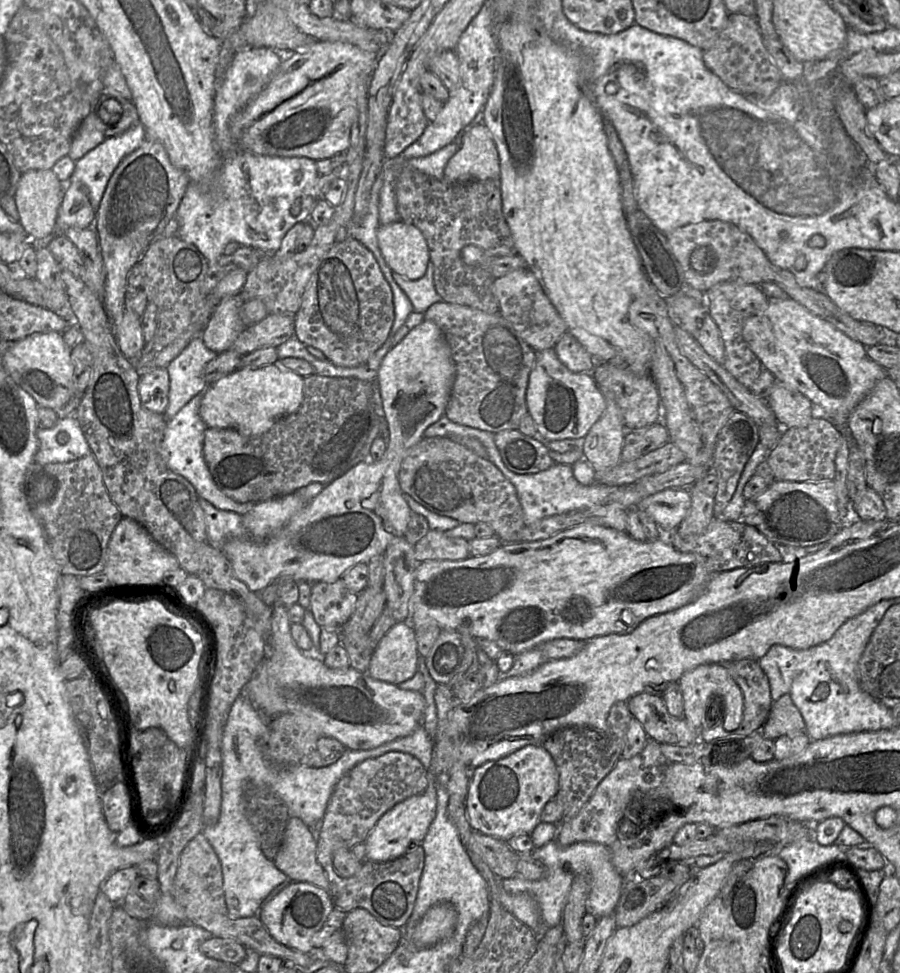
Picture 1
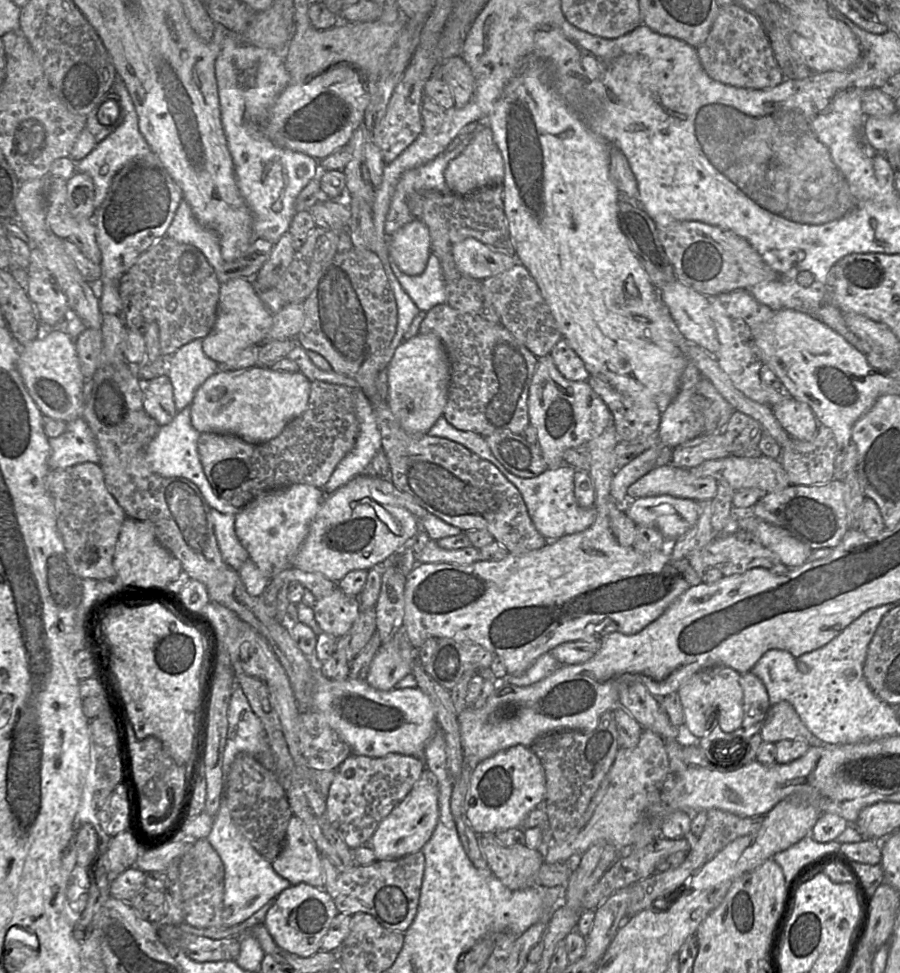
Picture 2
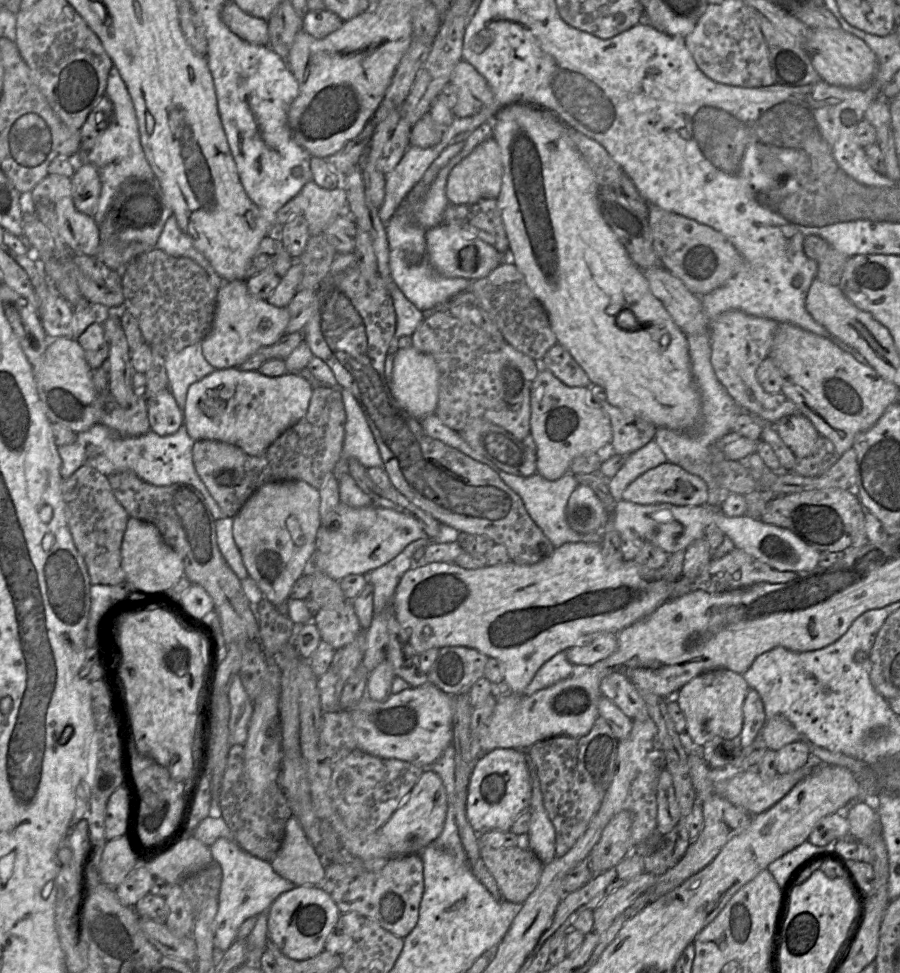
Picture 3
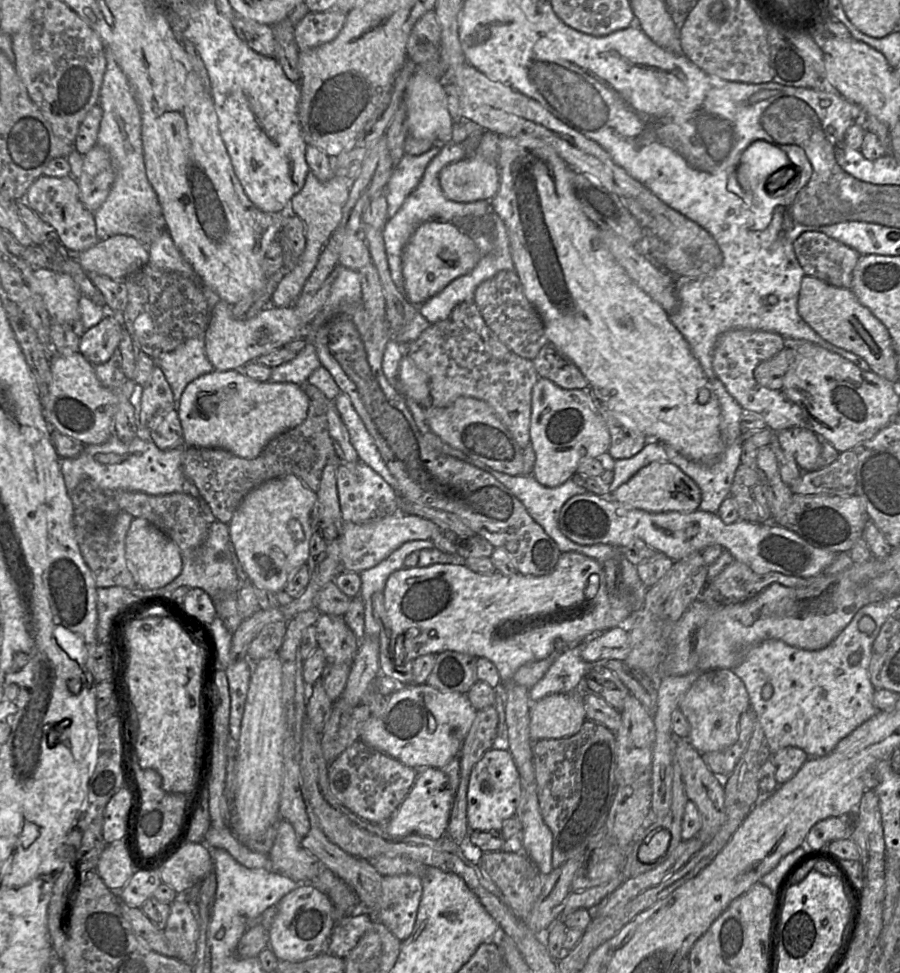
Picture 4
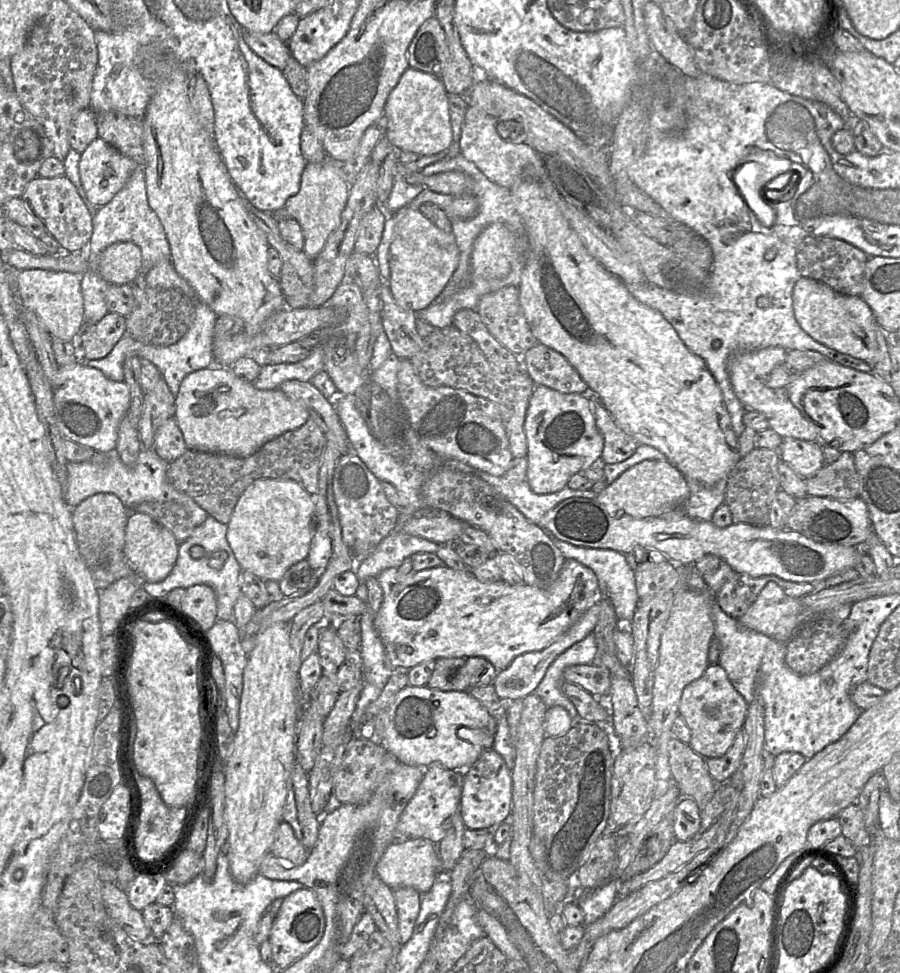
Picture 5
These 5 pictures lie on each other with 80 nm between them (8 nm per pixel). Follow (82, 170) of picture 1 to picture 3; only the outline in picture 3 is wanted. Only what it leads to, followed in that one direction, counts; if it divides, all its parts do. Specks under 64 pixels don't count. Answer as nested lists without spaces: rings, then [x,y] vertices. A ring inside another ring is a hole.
[[[114,65],[109,71],[105,95],[113,104],[112,120],[97,139],[93,148],[84,155],[85,160],[97,168],[101,181],[100,196],[95,213],[92,216],[98,224],[105,218],[112,201],[124,183],[130,180],[155,179],[140,143],[140,134],[133,101],[126,84]]]

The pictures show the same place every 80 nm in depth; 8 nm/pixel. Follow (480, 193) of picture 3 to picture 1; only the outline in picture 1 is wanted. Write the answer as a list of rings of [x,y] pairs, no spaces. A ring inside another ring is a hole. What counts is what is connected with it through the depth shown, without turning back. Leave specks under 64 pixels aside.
[[[484,122],[471,128],[462,147],[448,161],[444,178],[451,183],[499,178],[500,158],[492,133]]]

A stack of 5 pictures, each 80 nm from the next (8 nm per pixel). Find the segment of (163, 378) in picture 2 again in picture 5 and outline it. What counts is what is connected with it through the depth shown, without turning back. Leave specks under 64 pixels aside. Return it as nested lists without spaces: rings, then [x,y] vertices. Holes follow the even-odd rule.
[[[175,416],[167,419],[156,431],[154,450],[170,464],[183,455],[187,449]]]

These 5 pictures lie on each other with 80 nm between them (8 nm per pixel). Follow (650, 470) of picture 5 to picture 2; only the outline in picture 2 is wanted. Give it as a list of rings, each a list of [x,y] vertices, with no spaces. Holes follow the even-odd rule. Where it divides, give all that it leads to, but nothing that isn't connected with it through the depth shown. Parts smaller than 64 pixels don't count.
[[[663,465],[653,468],[628,487],[628,499],[670,495],[695,501],[712,500],[717,481],[712,477],[697,478],[687,468]]]

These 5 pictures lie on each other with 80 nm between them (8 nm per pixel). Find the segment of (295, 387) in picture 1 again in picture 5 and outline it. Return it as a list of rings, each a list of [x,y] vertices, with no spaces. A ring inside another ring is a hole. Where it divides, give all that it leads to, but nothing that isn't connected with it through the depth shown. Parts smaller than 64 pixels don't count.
[[[212,366],[188,374],[176,397],[175,418],[188,449],[248,457],[281,434],[303,426],[310,418],[308,410],[288,398],[280,389],[259,390],[253,382],[238,377],[229,367]]]

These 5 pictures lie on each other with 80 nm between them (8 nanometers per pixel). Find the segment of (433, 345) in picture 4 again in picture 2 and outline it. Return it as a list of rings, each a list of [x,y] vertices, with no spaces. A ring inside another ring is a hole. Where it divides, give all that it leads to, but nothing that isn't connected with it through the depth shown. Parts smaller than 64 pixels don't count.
[[[448,303],[439,304],[431,308],[420,324],[418,334],[434,334],[442,342],[450,361],[450,383],[448,388],[447,403],[443,416],[456,429],[476,432],[484,437],[498,430],[509,430],[515,434],[521,434],[525,427],[530,424],[528,415],[529,388],[538,364],[538,358],[522,343],[520,343],[501,323],[492,323],[481,315],[463,312],[449,306]]]

